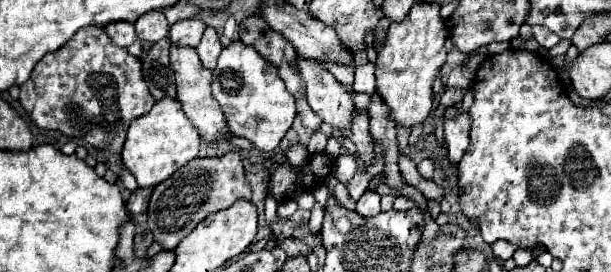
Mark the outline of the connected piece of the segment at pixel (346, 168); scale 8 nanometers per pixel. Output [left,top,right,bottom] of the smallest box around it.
[334,153,358,183]

